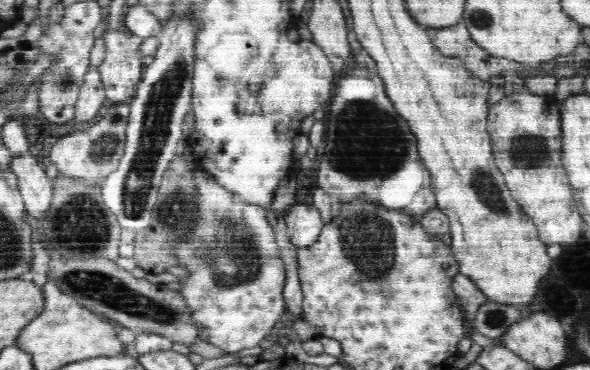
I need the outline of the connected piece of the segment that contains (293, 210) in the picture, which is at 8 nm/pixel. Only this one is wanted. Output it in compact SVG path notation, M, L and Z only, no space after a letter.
M294 203L284 217L288 236L297 247L312 246L325 225L318 208L308 204Z

